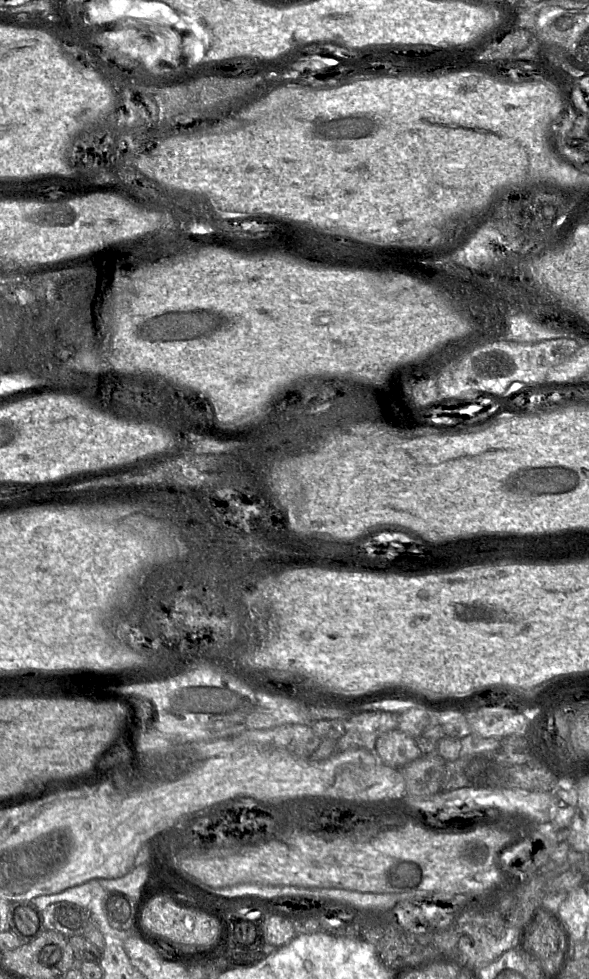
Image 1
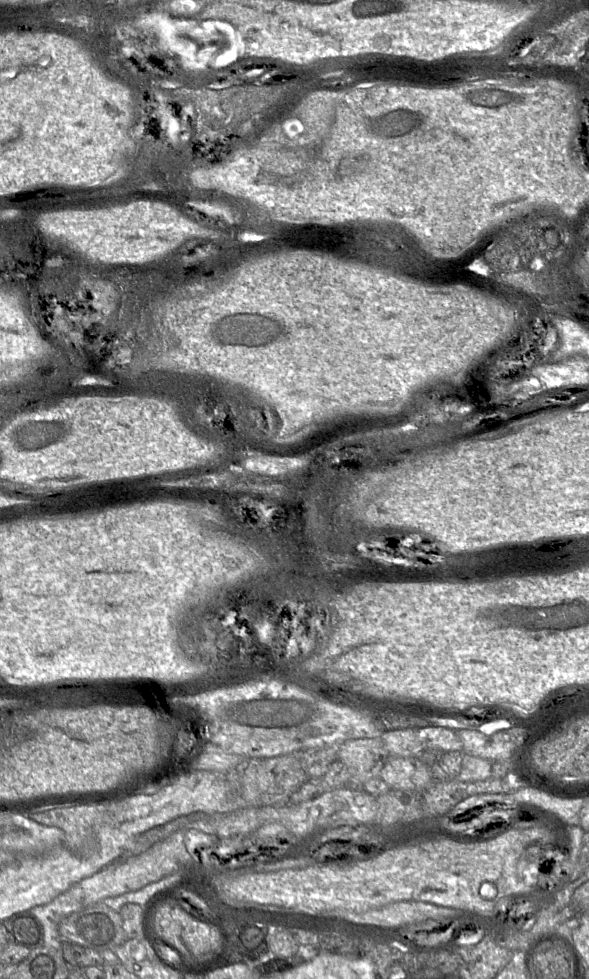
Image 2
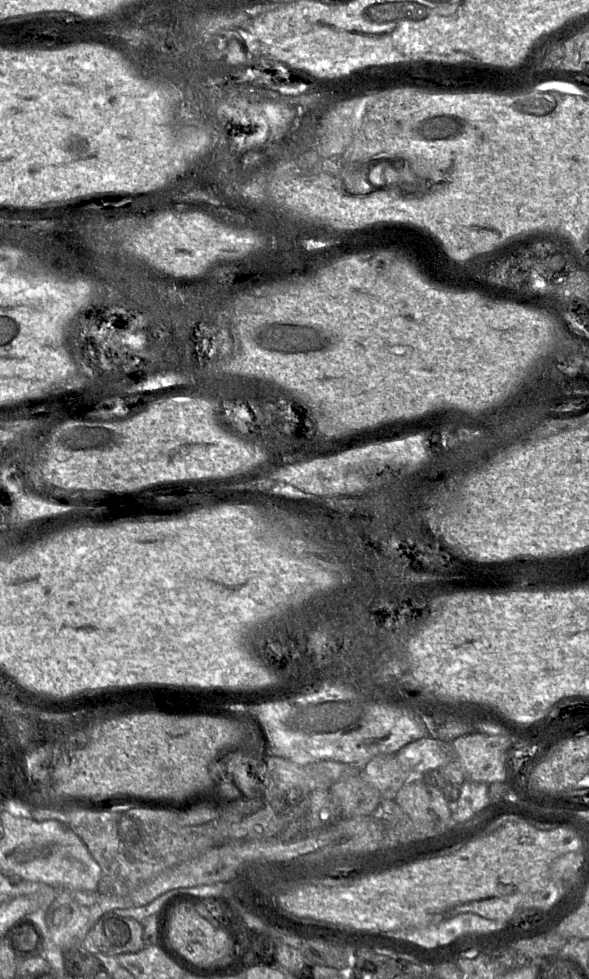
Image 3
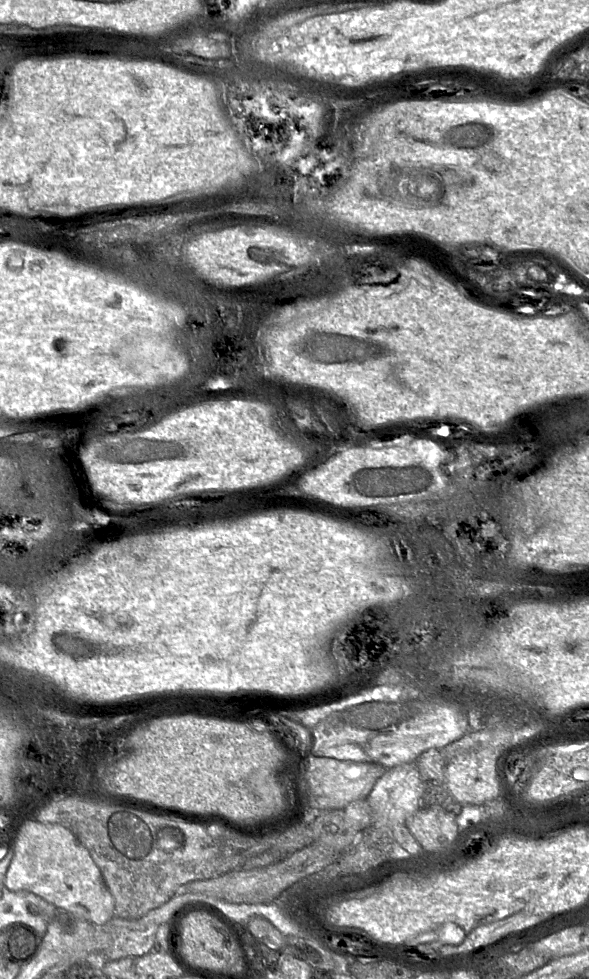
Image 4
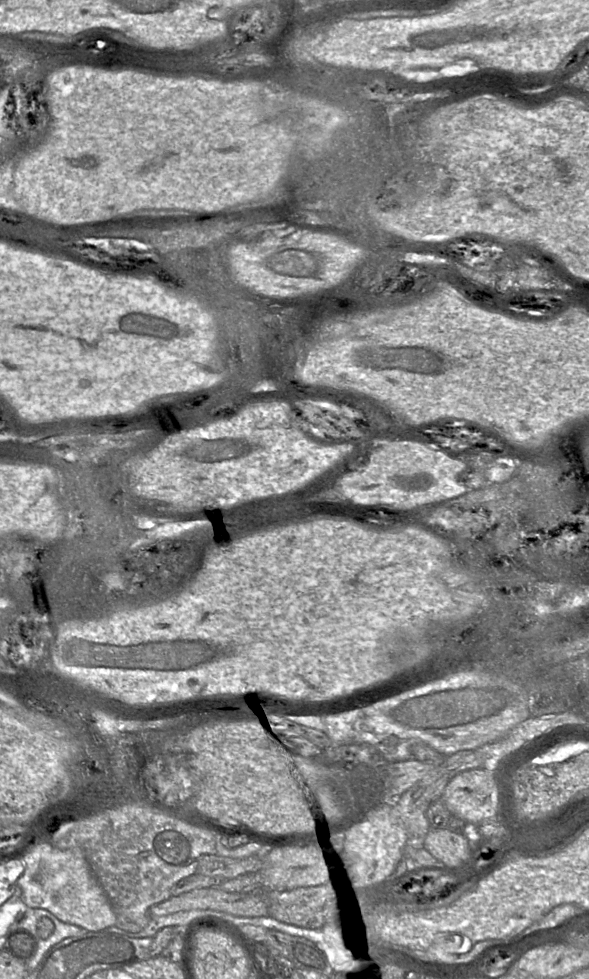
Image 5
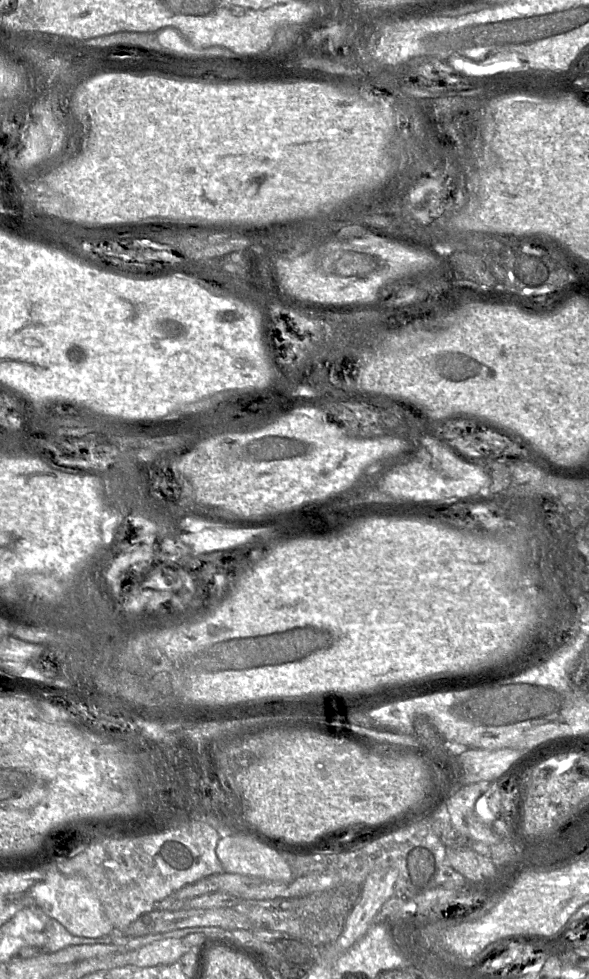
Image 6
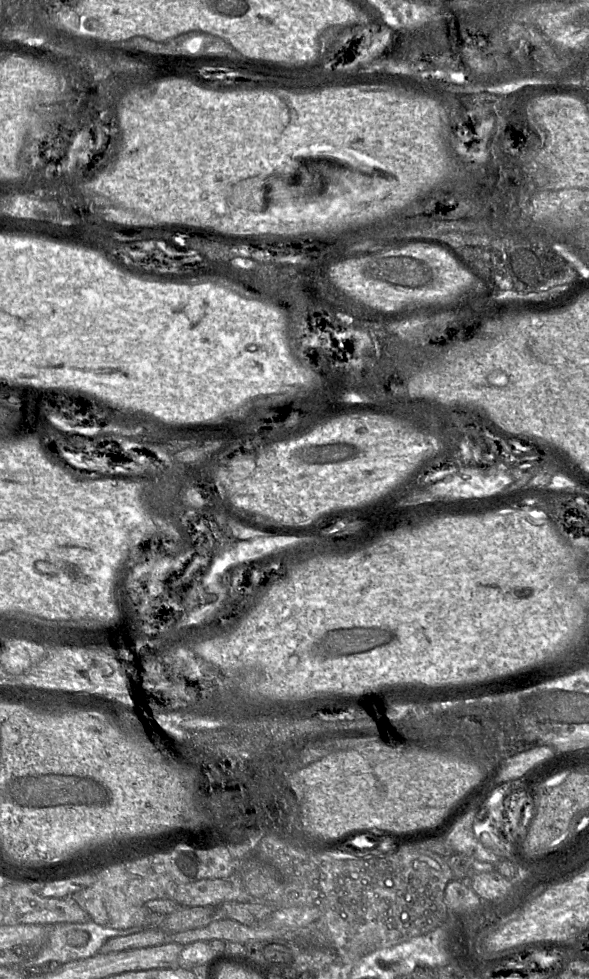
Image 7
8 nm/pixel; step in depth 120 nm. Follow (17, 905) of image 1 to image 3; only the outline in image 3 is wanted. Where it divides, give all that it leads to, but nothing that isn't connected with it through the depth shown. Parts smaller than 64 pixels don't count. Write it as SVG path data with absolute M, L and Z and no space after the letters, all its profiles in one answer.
M21 919L3 937L18 958L38 956L43 949L43 935L31 920Z

